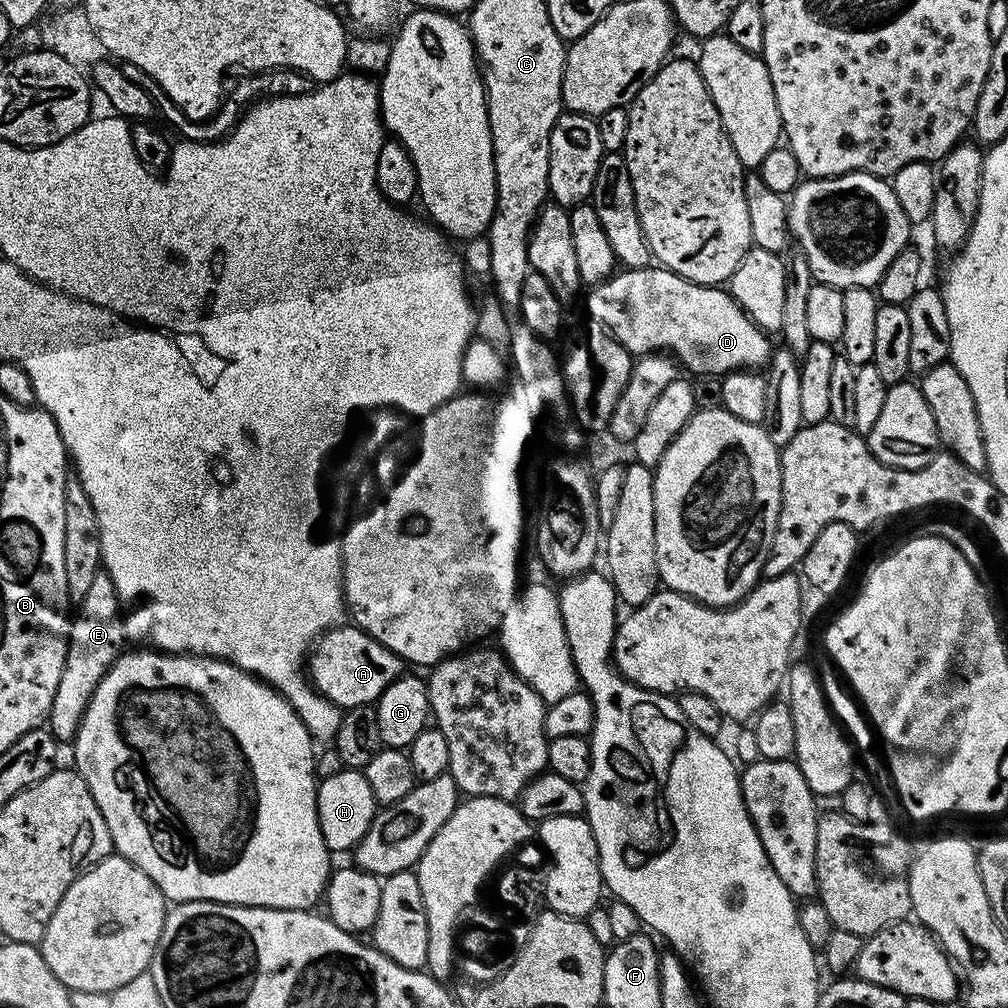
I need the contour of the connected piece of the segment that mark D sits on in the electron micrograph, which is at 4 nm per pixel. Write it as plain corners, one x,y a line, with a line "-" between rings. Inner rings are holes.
649,266
629,268
595,285
588,296
588,316
603,324
628,352
633,354
671,354
681,369
689,368
693,377
723,378
737,370
756,370
769,363
774,351
769,333
760,328
740,309
731,292
720,286
695,284
668,268

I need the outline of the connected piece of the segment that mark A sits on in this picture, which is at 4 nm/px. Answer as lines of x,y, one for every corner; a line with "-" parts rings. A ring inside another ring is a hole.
355,626
331,628
316,641
307,661
306,672
310,683
341,710
363,704
375,705
376,699
405,671
405,661
394,650
382,646
370,634

